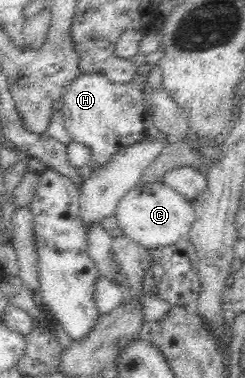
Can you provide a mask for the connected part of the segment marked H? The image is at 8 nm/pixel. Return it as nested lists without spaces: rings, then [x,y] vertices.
[[[151,65],[139,67],[133,79],[128,83],[116,83],[105,75],[99,73],[78,74],[68,82],[68,87],[61,93],[60,101],[63,102],[60,113],[63,116],[63,123],[72,140],[84,143],[90,148],[91,161],[88,164],[94,169],[104,165],[114,155],[118,148],[139,142],[146,138],[157,138],[164,136],[154,126],[150,109],[145,105],[143,85],[147,80]]]

